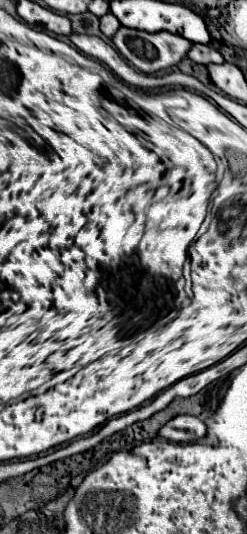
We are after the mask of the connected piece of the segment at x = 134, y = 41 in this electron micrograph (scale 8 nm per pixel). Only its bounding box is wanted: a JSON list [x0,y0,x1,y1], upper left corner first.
[112,26,192,72]

